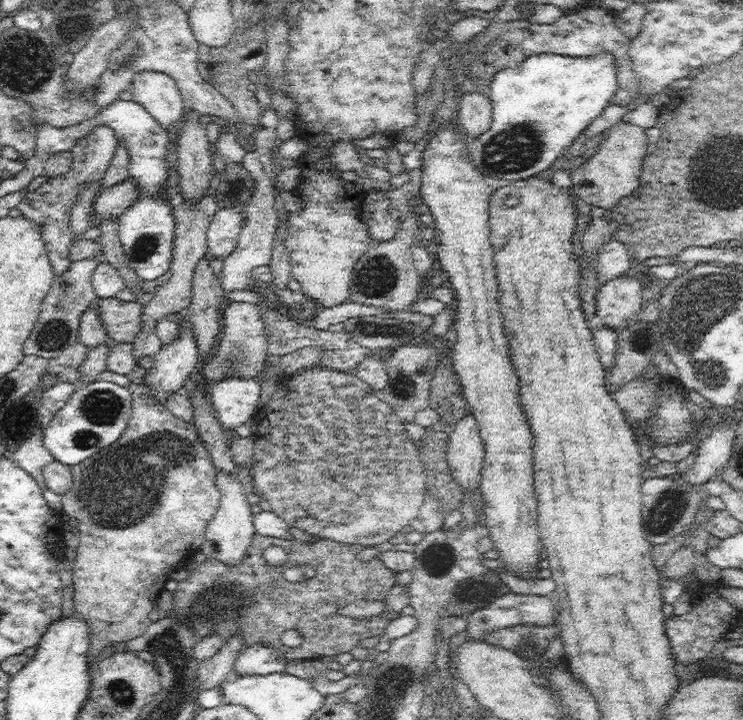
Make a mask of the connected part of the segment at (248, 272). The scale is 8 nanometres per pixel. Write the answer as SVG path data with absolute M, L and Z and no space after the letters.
M275 108L266 109L260 114L255 132L249 138L255 150L247 152L241 161L243 167L254 177L254 194L244 208L245 224L240 231L237 246L230 256L223 259L223 269L218 276L222 288L227 292L242 289L261 290L262 284L254 280L253 268L269 264L272 256L271 252L274 248L274 238L278 226L277 212L274 208L274 198L276 198L274 176L277 175L278 168L272 163L272 151L279 144L276 133L279 115Z

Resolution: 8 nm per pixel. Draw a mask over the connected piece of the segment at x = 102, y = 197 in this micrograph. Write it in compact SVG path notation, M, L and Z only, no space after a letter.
M132 176L114 186L101 186L93 203L93 220L119 218L139 197L139 190Z

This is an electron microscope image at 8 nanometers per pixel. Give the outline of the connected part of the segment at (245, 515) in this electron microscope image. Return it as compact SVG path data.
M218 471L215 476L215 485L220 491L220 508L209 522L200 551L207 558L214 558L224 565L232 566L244 558L244 554L252 542L252 536L256 533L254 523L252 523L255 515L252 514L251 505L246 498L247 492L236 474Z

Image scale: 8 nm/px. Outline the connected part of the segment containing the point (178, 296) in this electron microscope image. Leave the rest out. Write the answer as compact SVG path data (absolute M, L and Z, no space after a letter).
M214 192L204 194L204 198L200 198L197 202L187 202L172 206L172 218L174 228L172 260L170 262L170 279L161 286L157 286L153 297L143 306L141 316L141 329L132 342L133 356L140 365L140 360L155 356L161 349L163 344L156 336L154 328L156 322L176 314L176 312L187 311L192 296L192 280L196 264L200 262L200 258L206 254L208 249L207 230L210 226L212 217L216 214L218 208L218 197Z

